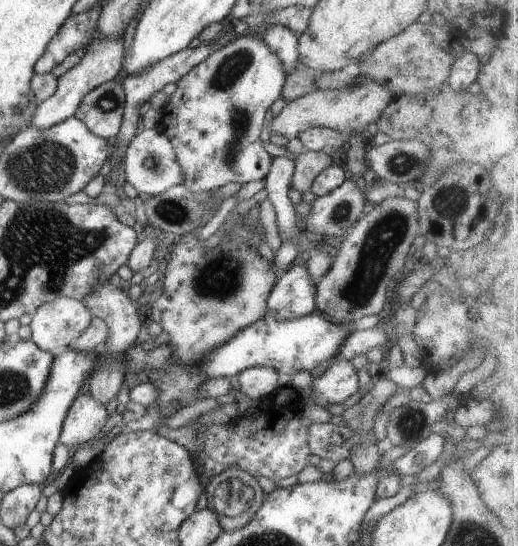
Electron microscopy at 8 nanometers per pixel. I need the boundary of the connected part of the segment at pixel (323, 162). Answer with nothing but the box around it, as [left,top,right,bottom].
[291,151,333,193]

